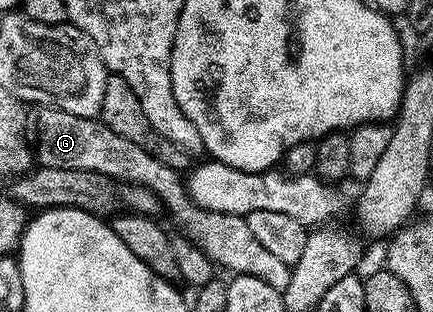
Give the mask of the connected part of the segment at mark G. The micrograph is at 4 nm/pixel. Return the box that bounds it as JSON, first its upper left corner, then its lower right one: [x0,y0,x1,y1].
[35,107,290,290]

